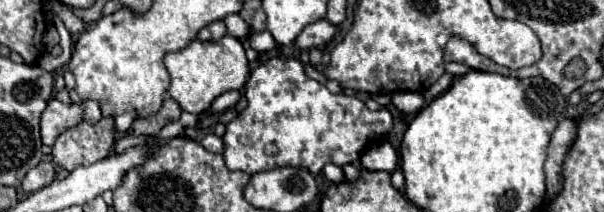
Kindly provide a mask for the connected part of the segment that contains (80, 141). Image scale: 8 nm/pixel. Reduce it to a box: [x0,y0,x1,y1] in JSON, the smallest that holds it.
[52,118,114,172]

